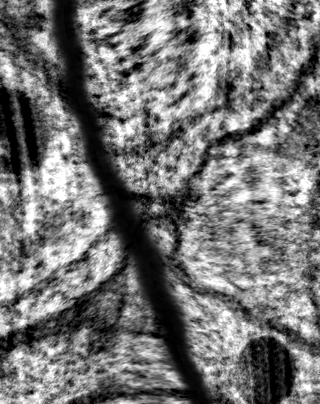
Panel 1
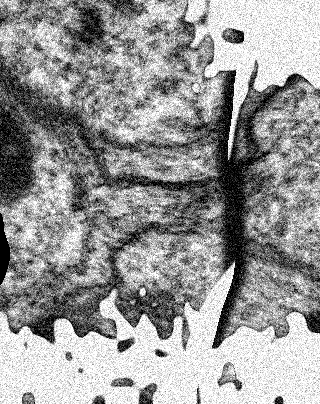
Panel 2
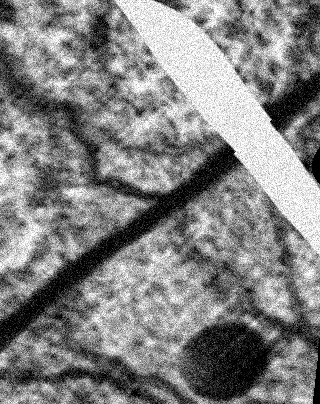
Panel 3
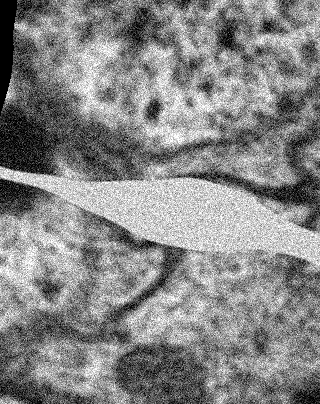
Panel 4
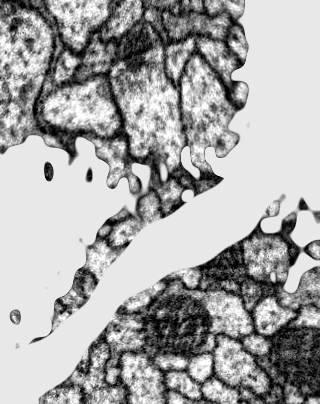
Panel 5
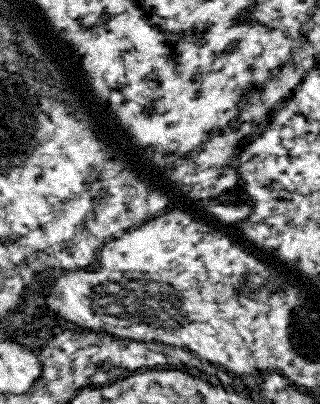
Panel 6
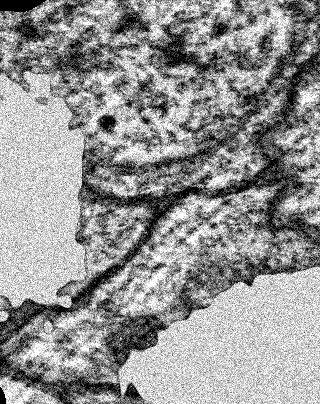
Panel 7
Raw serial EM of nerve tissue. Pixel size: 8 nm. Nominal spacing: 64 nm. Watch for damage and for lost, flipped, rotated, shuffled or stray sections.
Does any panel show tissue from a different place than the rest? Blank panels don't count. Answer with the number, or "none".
5

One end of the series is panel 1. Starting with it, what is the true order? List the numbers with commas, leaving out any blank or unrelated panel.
1, 3, 2, 6, 4, 7

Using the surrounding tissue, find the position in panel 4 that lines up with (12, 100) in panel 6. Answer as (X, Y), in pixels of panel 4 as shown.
(31, 136)

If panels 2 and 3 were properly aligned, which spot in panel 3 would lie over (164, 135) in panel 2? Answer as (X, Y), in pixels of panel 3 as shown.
(151, 144)

